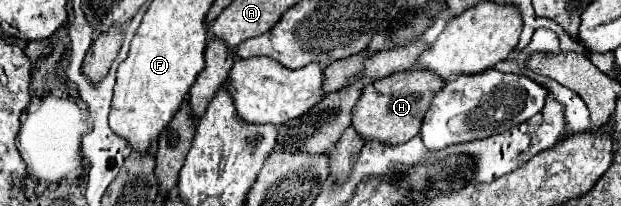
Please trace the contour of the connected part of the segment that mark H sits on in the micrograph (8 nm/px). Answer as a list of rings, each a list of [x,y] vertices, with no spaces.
[[[415,68],[399,74],[395,72],[383,80],[375,80],[363,90],[361,100],[353,110],[353,126],[367,140],[403,144],[403,140],[409,140],[419,132],[423,116],[443,84],[445,82],[439,80],[439,76],[431,76],[431,72]]]

